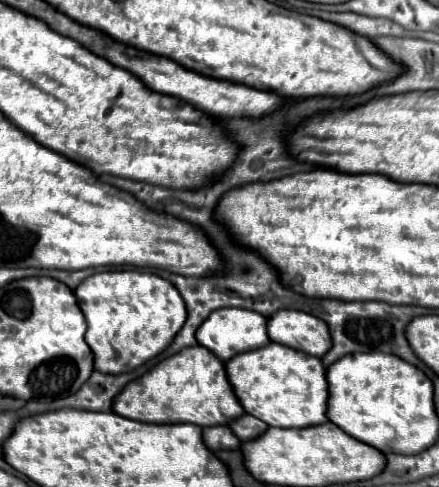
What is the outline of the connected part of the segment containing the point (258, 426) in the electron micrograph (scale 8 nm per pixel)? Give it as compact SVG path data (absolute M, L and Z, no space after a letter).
M248 414L232 420L228 426L230 426L232 432L236 432L236 436L240 436L240 440L244 440L244 442L260 436L260 434L268 428L268 424L264 424L262 420L254 418L254 416L248 416Z

